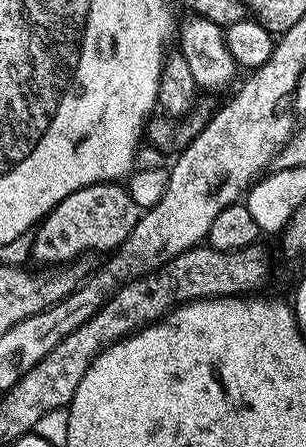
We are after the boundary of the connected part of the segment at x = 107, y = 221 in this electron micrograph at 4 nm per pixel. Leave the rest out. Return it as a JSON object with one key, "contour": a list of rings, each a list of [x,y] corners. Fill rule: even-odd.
{"contour":[[[121,182],[93,183],[84,189],[76,189],[64,201],[60,201],[50,210],[45,219],[37,224],[34,234],[34,248],[32,259],[38,265],[65,265],[82,257],[85,251],[113,252],[126,240],[128,233],[136,225],[136,221],[142,218],[143,208],[136,205],[136,201],[130,196],[129,190]]]}

